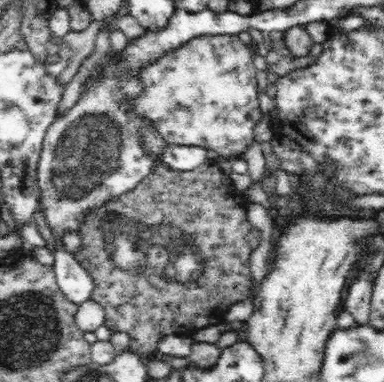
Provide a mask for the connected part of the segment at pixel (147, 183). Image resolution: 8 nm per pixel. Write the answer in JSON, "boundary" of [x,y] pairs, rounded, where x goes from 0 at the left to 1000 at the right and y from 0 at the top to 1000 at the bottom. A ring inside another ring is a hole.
{"boundary":[[[542,411],[518,437],[497,448],[456,448],[422,429],[404,437],[380,471],[372,471],[367,484],[346,503],[310,513],[305,524],[289,521],[284,531],[273,531],[263,545],[255,545],[224,576],[221,594],[206,599],[201,610],[169,605],[169,615],[164,615],[164,652],[180,657],[190,673],[203,675],[216,702],[242,723],[247,759],[237,777],[242,777],[242,788],[273,806],[271,848],[284,853],[294,869],[333,872],[339,882],[336,916],[362,929],[380,929],[409,919],[414,893],[424,882],[435,882],[435,874],[451,874],[456,882],[497,885],[508,882],[508,872],[518,872],[518,861],[529,861],[531,853],[583,843],[583,825],[602,809],[602,798],[612,798],[620,788],[638,783],[654,764],[656,751],[648,741],[656,741],[659,723],[648,699],[648,683],[654,665],[680,628],[682,607],[659,594],[643,573],[643,526],[630,513],[630,503],[607,484],[607,474],[602,474],[596,458],[576,445],[568,424]],[[497,639],[505,639],[508,649],[523,657],[523,668],[529,668],[526,683],[516,683],[508,665],[484,654]],[[518,694],[529,699],[523,715],[513,709]]]}

